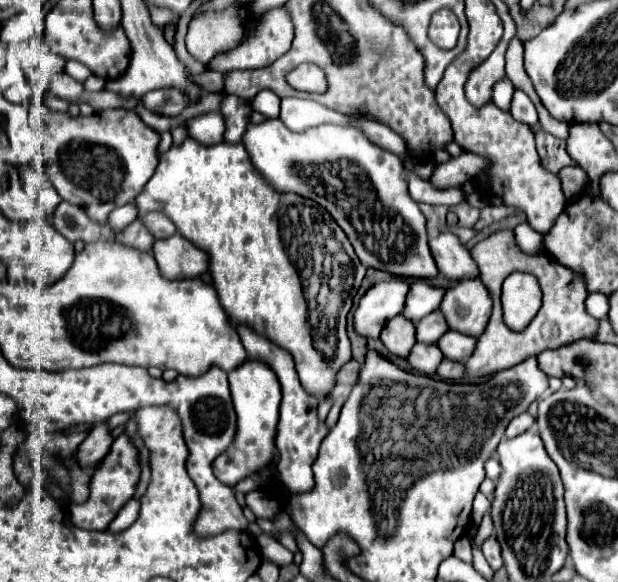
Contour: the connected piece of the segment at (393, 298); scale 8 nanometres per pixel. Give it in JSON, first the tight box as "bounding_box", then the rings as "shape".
{"bounding_box":[354,278,408,338],"shape":[[[392,278],[374,284],[360,300],[354,312],[354,330],[364,338],[378,338],[380,330],[404,308],[408,282]]]}

